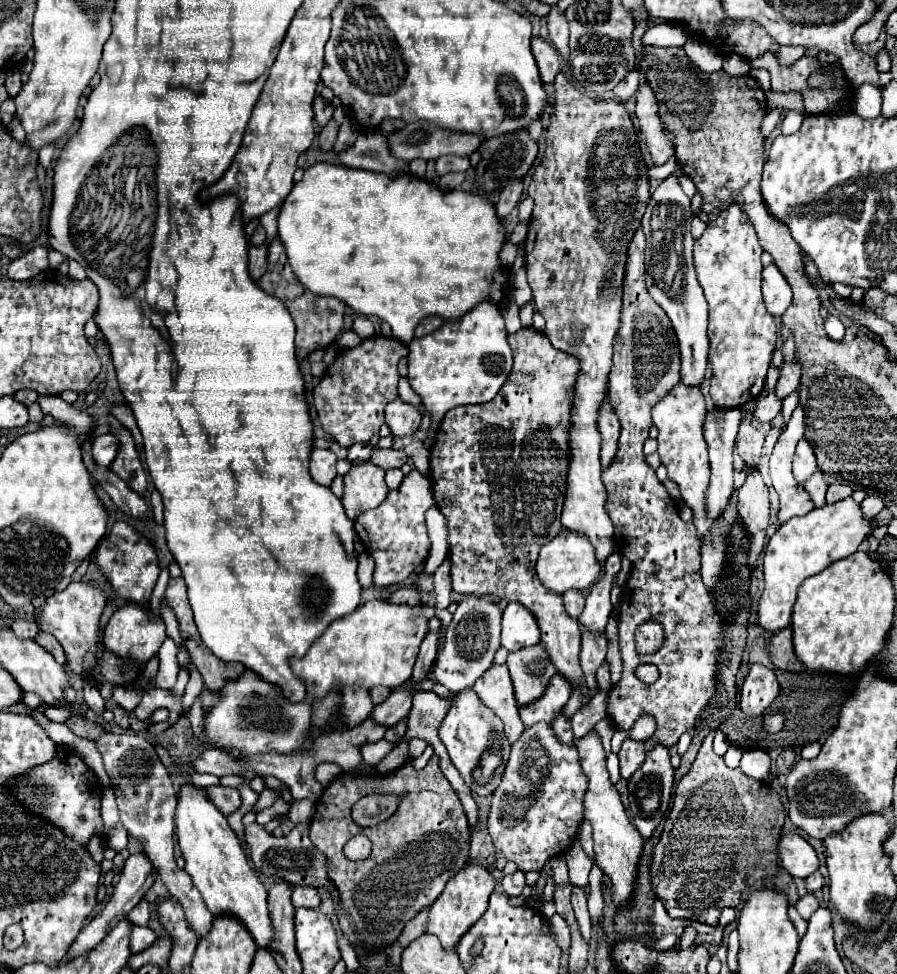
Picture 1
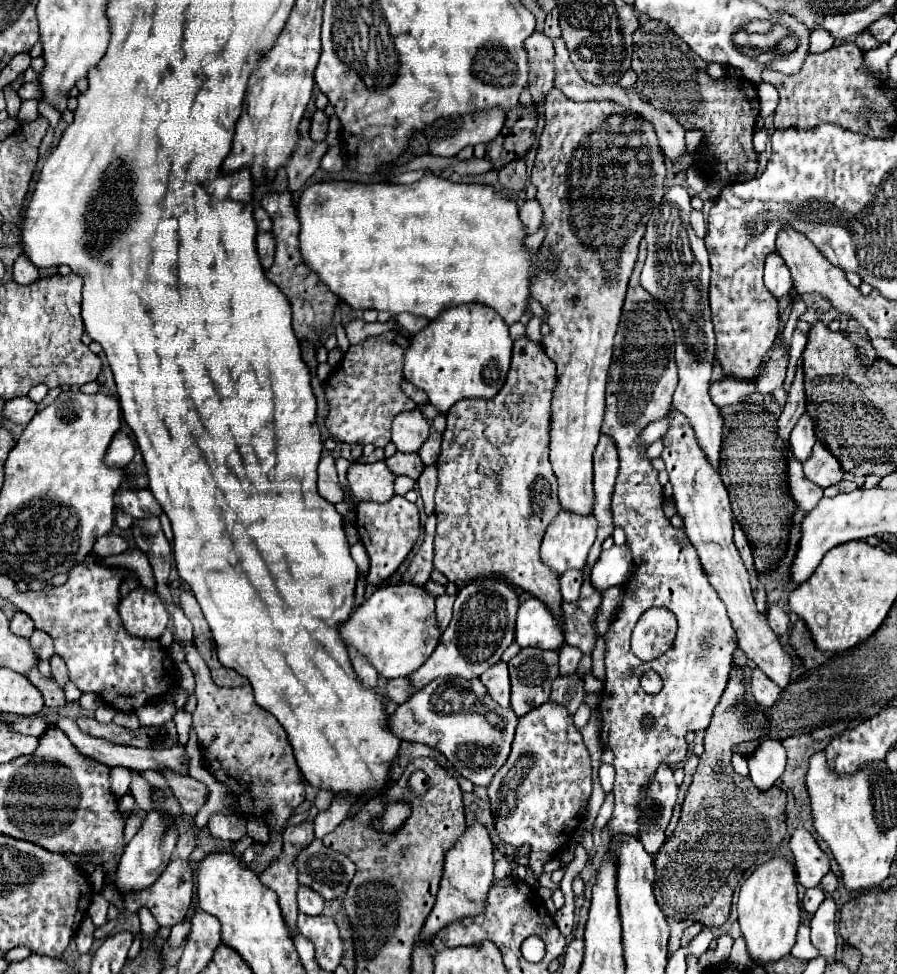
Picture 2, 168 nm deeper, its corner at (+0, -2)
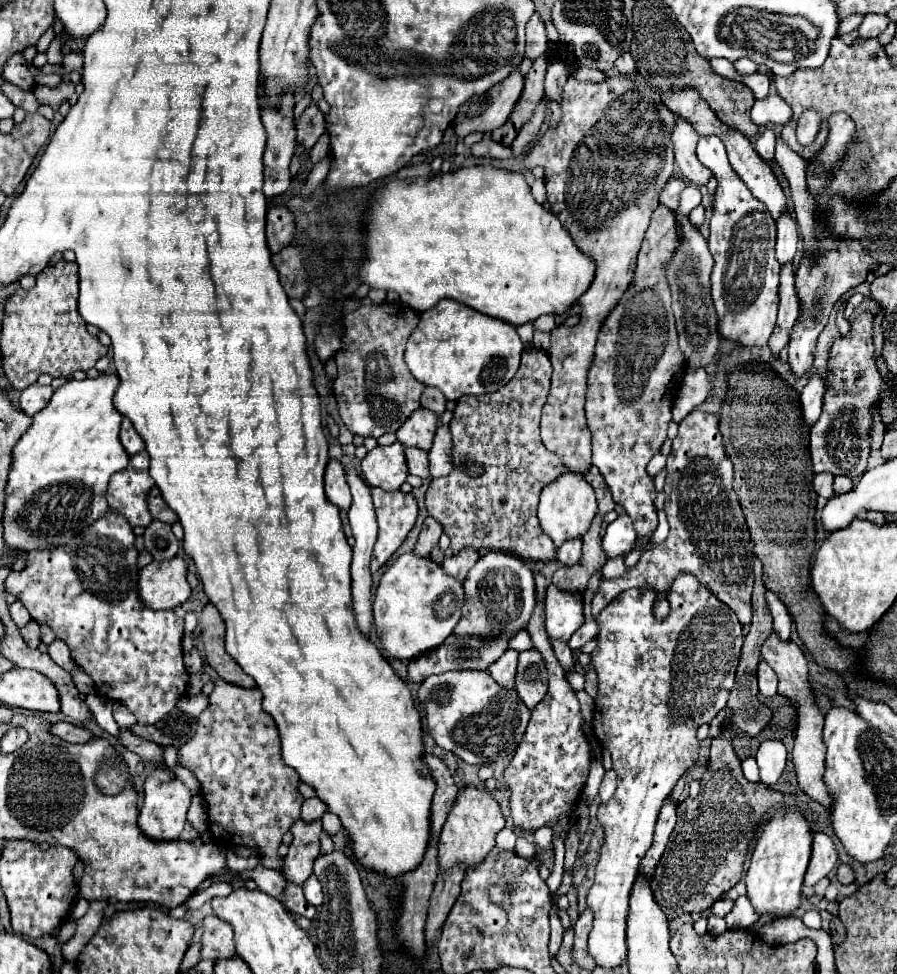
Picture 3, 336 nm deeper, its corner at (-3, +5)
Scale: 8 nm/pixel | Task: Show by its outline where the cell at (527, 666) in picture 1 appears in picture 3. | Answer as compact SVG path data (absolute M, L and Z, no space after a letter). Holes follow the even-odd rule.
M536 647L528 651L520 651L518 671L516 671L516 687L514 687L528 709L534 709L538 701L544 699L548 691L548 673L544 659Z

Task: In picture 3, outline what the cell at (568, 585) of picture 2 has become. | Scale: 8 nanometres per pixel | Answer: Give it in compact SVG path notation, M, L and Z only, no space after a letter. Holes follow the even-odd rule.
M580 539L566 541L566 543L558 549L558 565L560 565L560 567L578 565L580 557L582 557L582 541L580 541Z

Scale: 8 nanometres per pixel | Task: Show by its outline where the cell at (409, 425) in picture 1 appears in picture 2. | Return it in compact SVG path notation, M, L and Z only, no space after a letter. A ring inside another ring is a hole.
M419 408L401 412L393 420L393 444L399 452L417 452L429 438L431 424Z

